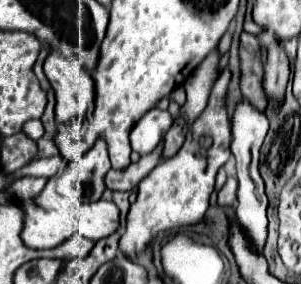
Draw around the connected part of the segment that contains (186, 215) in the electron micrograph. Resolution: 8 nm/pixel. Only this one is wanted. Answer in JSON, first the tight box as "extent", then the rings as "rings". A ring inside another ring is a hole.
{"extent":[119,66,231,258],"rings":[[[225,66],[219,80],[213,86],[207,108],[203,110],[199,120],[195,120],[193,126],[189,128],[183,148],[175,156],[155,166],[151,174],[141,180],[137,200],[131,204],[127,214],[125,234],[119,240],[119,252],[123,256],[133,258],[145,252],[151,246],[153,238],[163,230],[193,226],[203,220],[209,208],[209,196],[215,190],[217,170],[231,156],[231,126],[227,110],[223,108],[223,94],[227,92],[229,80],[231,80],[231,68]],[[205,134],[211,134],[211,144],[203,144]]]}

